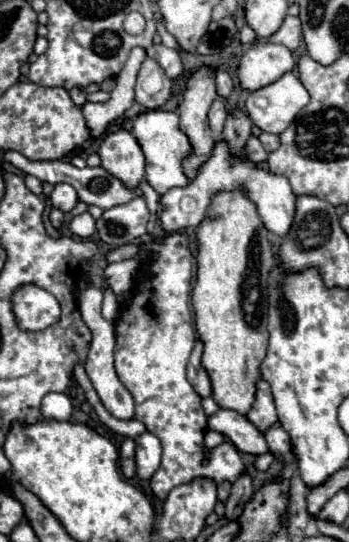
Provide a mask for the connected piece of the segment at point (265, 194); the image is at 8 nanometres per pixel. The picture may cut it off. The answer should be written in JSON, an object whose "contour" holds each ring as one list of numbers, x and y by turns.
{"contour":[[223,141,215,143,209,161,201,167,201,173,197,175,197,179,193,179,193,183,181,187,179,191,175,191,173,187,165,195,161,195,161,217,159,219,161,219,163,231,179,233,179,231,185,231,187,227,197,227,207,213,211,197,217,191,231,191,231,189,245,189,247,197,257,205,259,217,265,223,265,227,279,237,287,235,293,223,293,215,295,215,295,195,291,191,289,181,281,175,273,175,269,171,259,169,251,161,233,161,233,157,229,155,229,147]]}

